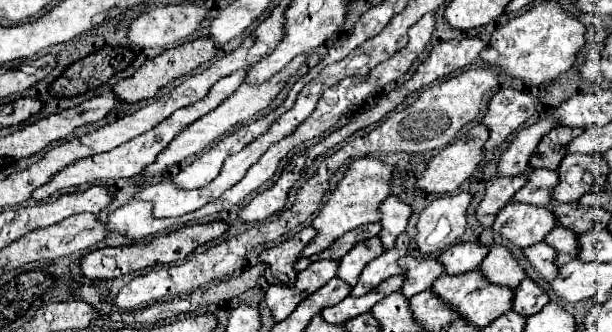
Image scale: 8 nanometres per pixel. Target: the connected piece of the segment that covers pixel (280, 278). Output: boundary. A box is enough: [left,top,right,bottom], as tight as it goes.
[260,227,316,285]

